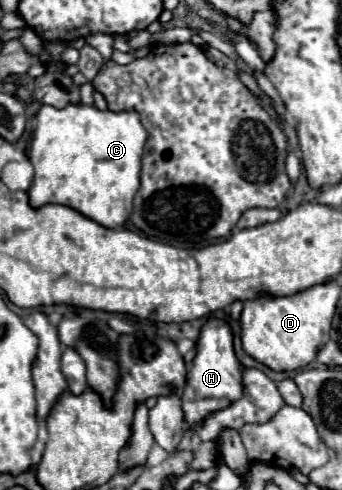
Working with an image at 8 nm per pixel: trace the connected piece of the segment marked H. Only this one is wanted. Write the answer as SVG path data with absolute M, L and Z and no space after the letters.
M208 319L202 327L198 339L198 351L188 371L188 383L182 389L182 409L184 419L190 427L198 427L218 409L226 409L226 405L238 401L242 397L242 365L238 363L232 347L232 331L228 323Z

